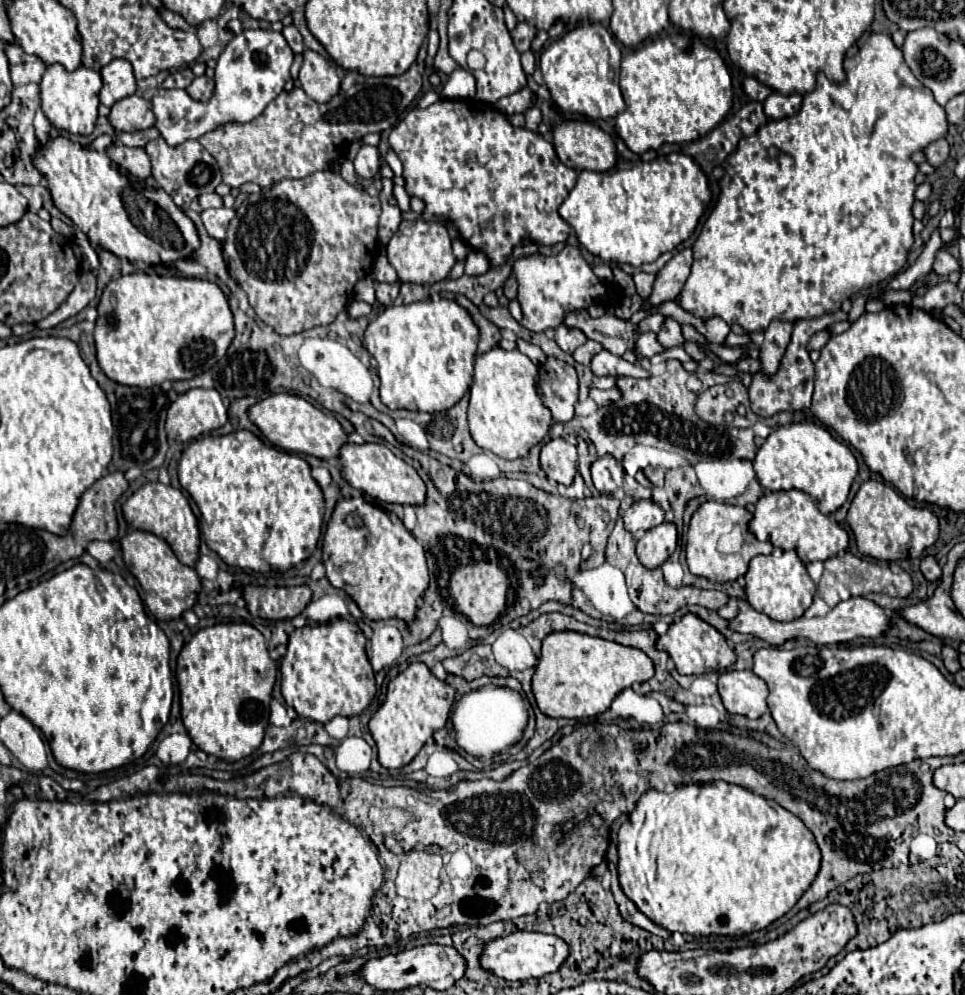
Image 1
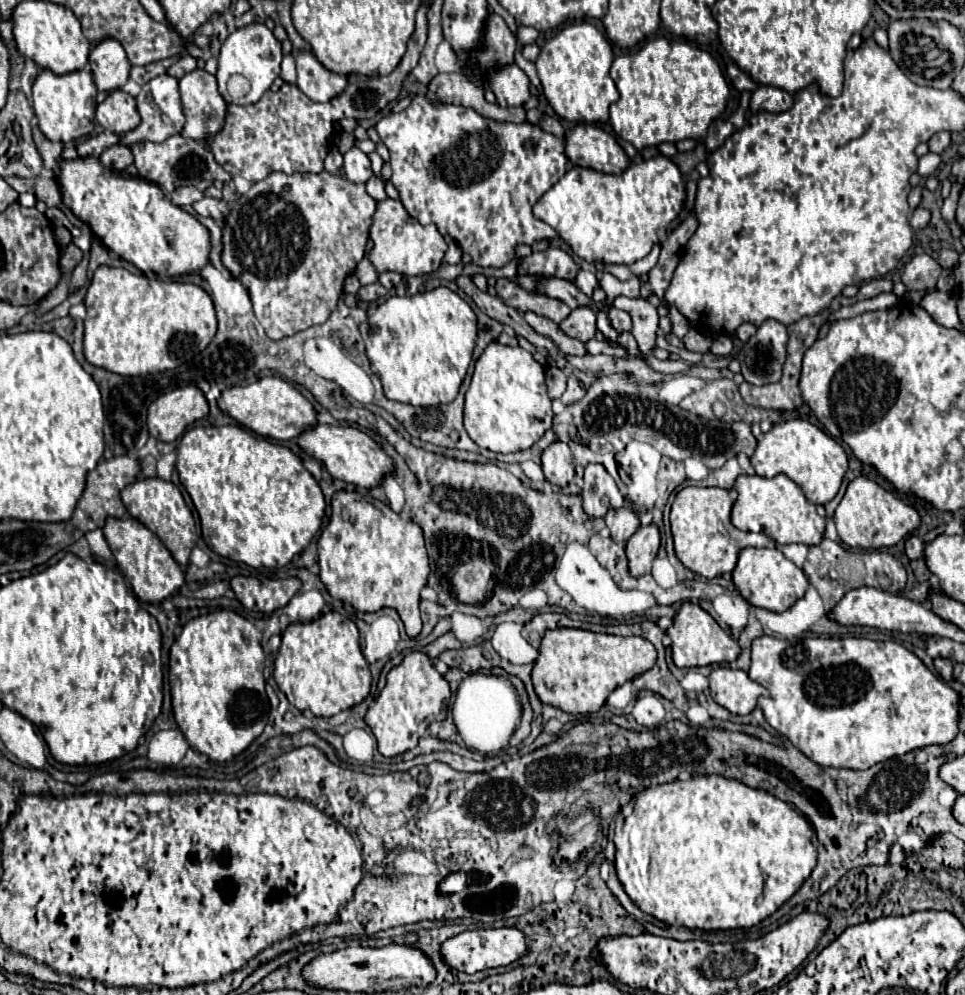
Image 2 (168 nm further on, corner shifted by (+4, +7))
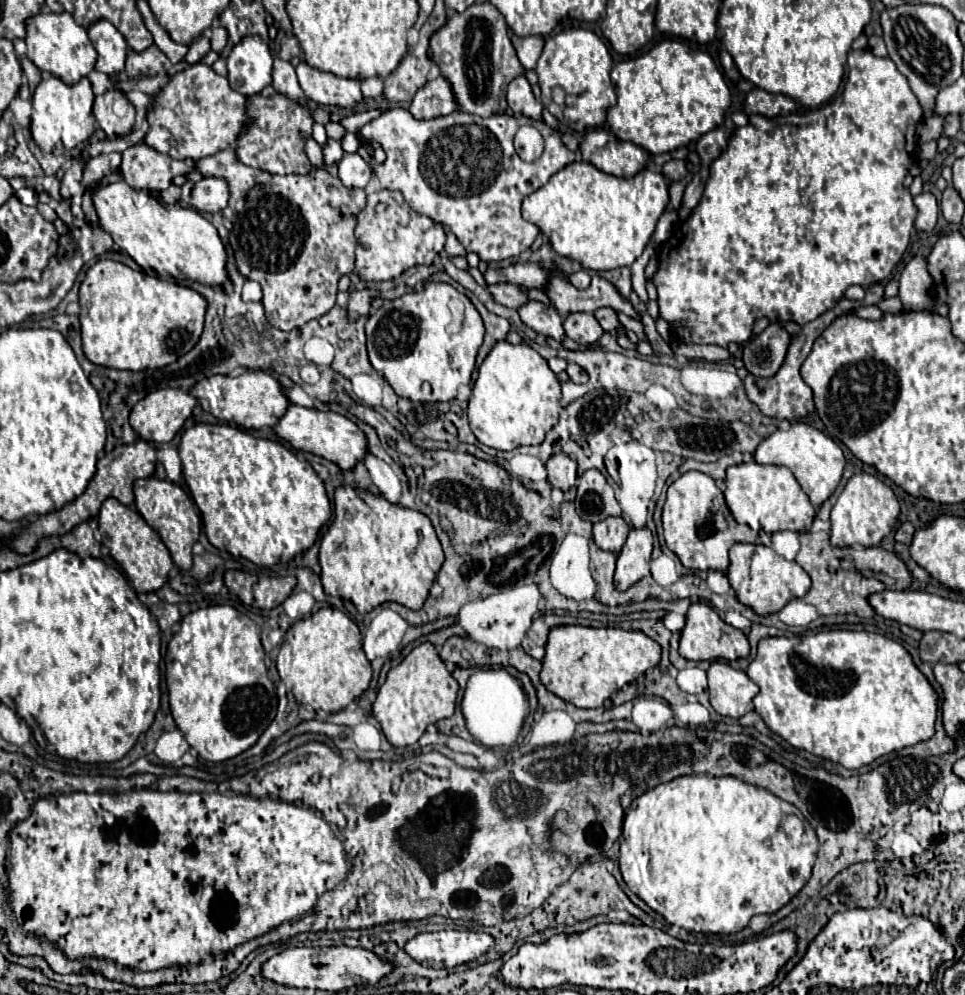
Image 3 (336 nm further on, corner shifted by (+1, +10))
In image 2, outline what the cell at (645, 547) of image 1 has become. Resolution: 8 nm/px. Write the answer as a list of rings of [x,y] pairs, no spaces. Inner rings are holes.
[[[656,525],[640,527],[628,541],[626,541],[626,559],[628,571],[634,577],[650,573],[652,561],[660,547],[660,531]]]

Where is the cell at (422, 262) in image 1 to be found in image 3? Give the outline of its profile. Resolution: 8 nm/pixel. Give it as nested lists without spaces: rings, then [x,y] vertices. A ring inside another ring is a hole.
[[[379,190],[367,196],[367,206],[357,216],[357,252],[355,272],[359,278],[369,282],[381,282],[397,278],[407,268],[425,264],[431,266],[435,256],[445,246],[445,230],[429,216],[421,216],[409,208],[399,190]]]

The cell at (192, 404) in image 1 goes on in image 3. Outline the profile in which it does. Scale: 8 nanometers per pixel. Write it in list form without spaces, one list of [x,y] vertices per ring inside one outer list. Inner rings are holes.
[[[163,388],[147,394],[133,408],[129,422],[147,442],[171,442],[193,414],[197,400],[179,388]]]

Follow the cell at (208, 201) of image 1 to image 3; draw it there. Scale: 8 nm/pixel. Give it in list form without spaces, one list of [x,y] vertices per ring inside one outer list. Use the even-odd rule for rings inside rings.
[[[169,186],[167,190],[159,192],[159,197],[164,204],[175,204],[181,200],[181,188],[179,186]]]

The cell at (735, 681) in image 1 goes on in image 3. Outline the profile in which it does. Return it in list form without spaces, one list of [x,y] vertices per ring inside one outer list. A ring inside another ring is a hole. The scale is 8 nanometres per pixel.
[[[713,662],[707,670],[711,706],[715,712],[731,718],[741,718],[757,696],[759,686],[743,672],[725,662]]]

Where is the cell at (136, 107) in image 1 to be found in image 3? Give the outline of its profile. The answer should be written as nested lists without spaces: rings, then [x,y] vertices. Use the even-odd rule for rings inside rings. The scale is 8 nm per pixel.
[[[115,88],[95,98],[93,114],[109,138],[131,132],[135,126],[135,116],[137,116],[127,96]]]

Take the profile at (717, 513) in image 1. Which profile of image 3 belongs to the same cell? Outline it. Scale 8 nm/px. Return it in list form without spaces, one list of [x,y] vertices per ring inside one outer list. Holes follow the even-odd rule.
[[[687,472],[675,480],[667,490],[667,502],[663,506],[663,530],[667,548],[677,554],[681,564],[689,570],[721,570],[729,568],[729,548],[737,542],[767,544],[767,536],[753,532],[733,520],[723,490],[717,482],[703,472]]]

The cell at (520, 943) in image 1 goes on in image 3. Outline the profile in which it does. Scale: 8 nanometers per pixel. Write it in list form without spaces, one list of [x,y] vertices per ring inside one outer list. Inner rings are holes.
[[[441,930],[423,932],[407,942],[405,950],[411,958],[429,968],[453,968],[479,960],[495,944],[487,932],[473,930]]]

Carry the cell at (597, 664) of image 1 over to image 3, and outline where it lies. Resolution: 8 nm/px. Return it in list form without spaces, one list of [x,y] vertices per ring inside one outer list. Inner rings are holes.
[[[557,626],[549,632],[541,668],[541,684],[577,708],[599,708],[613,692],[657,666],[661,646],[641,631],[618,627]]]

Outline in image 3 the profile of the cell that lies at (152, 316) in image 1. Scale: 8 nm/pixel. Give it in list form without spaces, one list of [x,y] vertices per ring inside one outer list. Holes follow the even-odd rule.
[[[99,260],[79,288],[81,338],[85,356],[117,370],[149,370],[173,364],[201,338],[207,300],[172,279],[147,276],[113,260]]]

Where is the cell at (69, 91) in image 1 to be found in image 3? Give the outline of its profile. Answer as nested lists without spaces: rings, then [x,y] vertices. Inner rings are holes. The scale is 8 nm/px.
[[[51,76],[41,80],[33,92],[33,116],[31,116],[31,134],[43,152],[53,152],[57,144],[65,148],[75,148],[83,144],[93,134],[97,120],[93,116],[93,88],[89,78],[81,78],[77,84],[65,84],[61,78]]]

